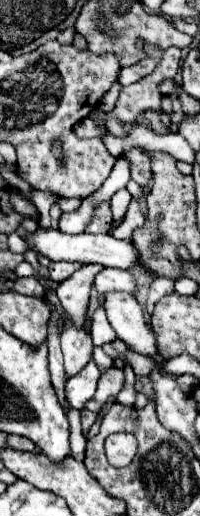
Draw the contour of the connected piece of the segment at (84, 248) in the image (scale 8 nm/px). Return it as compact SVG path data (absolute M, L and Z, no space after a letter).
M37 230L35 234L27 236L27 244L31 250L51 258L51 260L65 260L65 262L99 262L109 268L119 268L119 270L131 270L141 264L141 254L129 240L115 240L111 234L65 234L61 230Z

